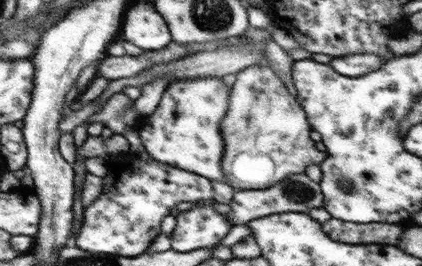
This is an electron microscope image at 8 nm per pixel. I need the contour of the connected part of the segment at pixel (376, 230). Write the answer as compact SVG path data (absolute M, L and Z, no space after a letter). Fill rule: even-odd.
M333 217L322 223L322 229L331 240L345 244L394 245L404 231L395 223L351 223Z

